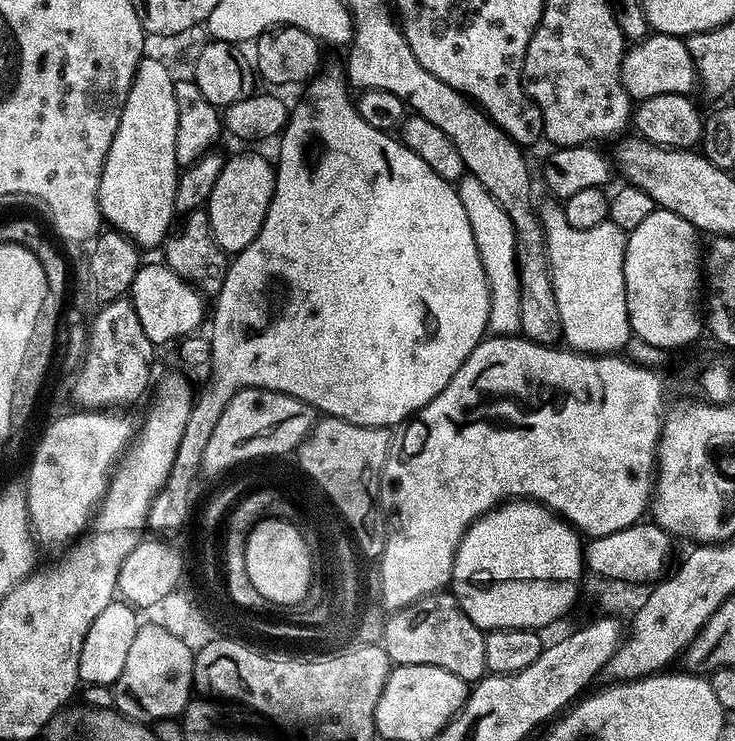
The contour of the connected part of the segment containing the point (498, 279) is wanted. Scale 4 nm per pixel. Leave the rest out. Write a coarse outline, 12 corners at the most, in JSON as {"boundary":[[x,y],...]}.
{"boundary":[[476,180],[459,185],[492,293],[490,324],[519,305],[516,231]]}

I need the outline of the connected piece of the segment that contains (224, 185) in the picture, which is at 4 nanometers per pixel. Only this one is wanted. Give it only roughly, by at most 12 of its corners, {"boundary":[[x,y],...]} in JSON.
{"boundary":[[260,156],[229,159],[206,205],[231,254],[263,233],[276,173]]}

